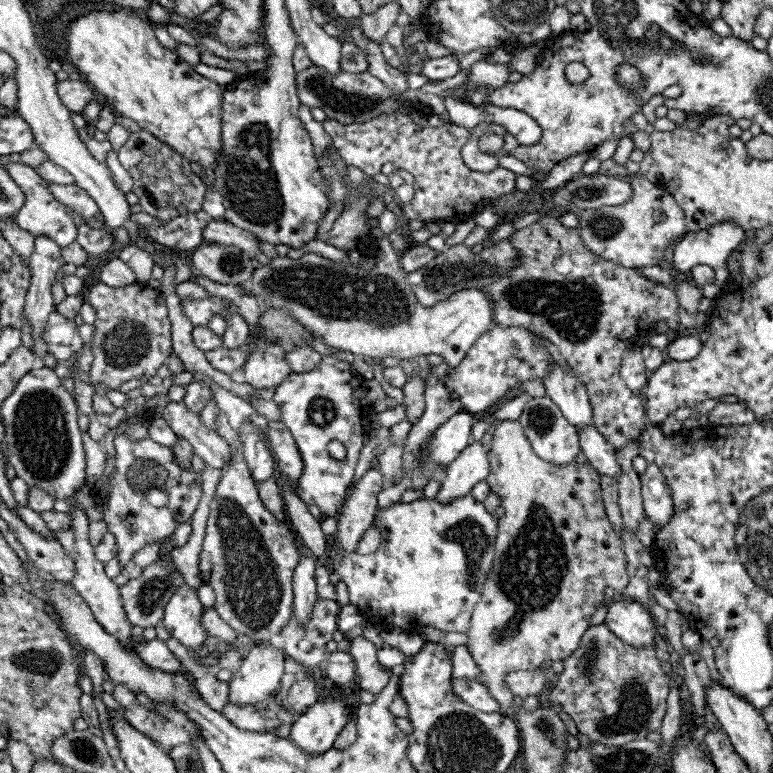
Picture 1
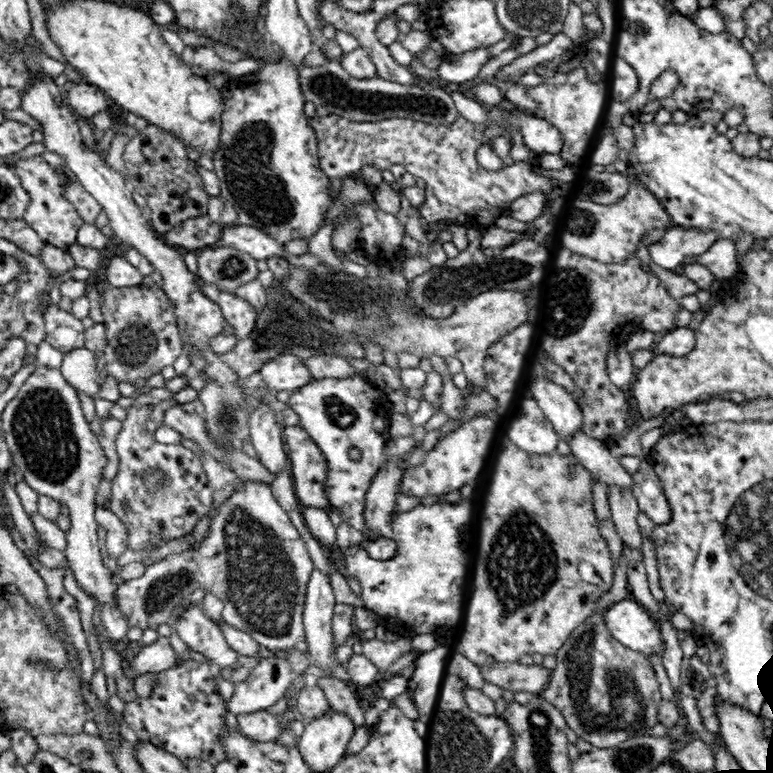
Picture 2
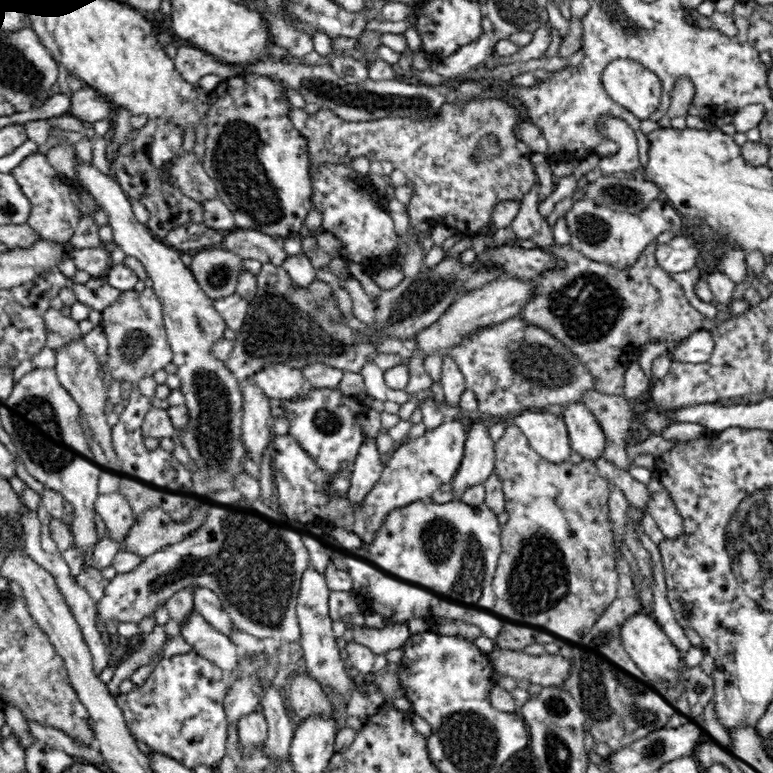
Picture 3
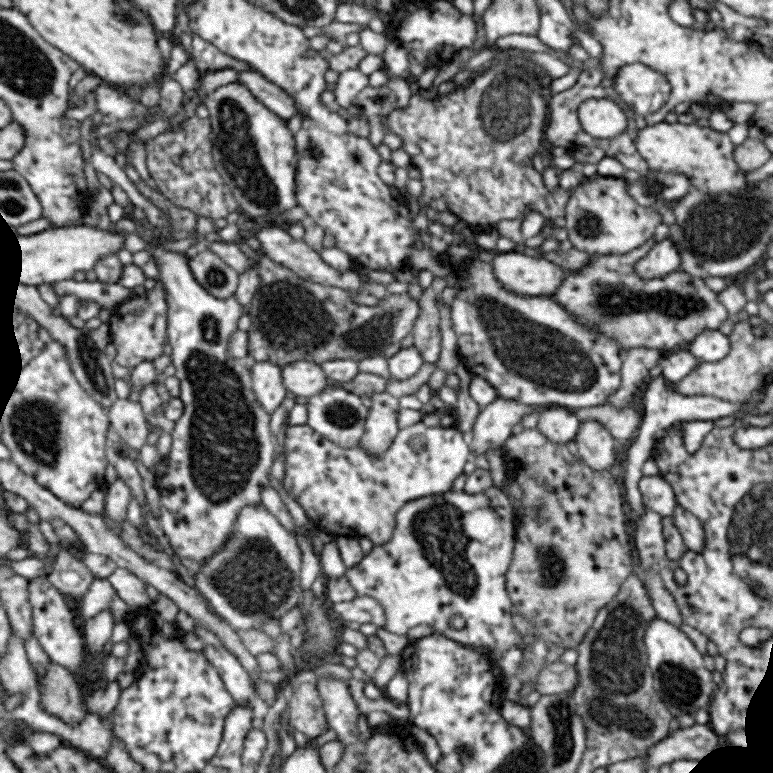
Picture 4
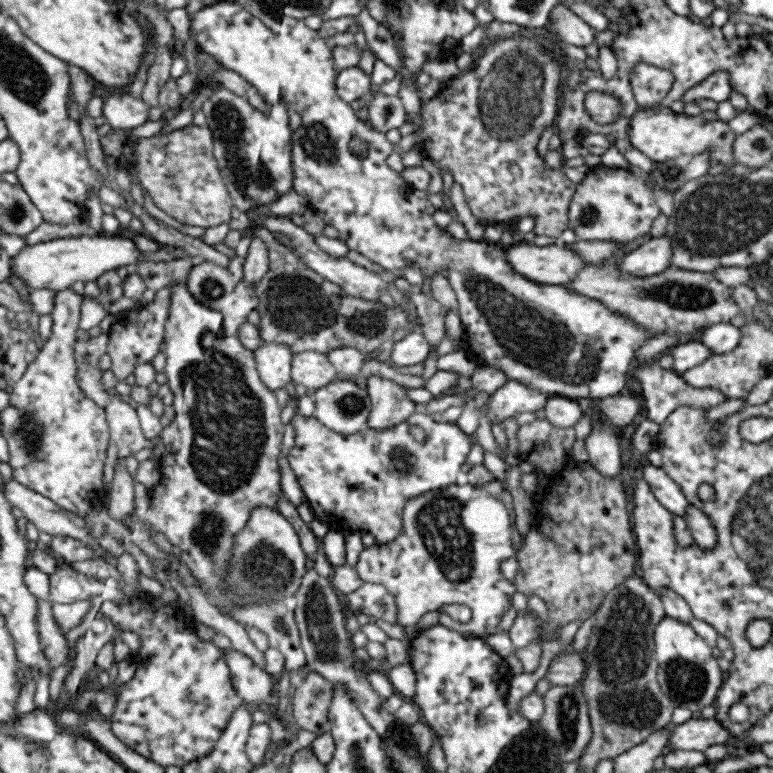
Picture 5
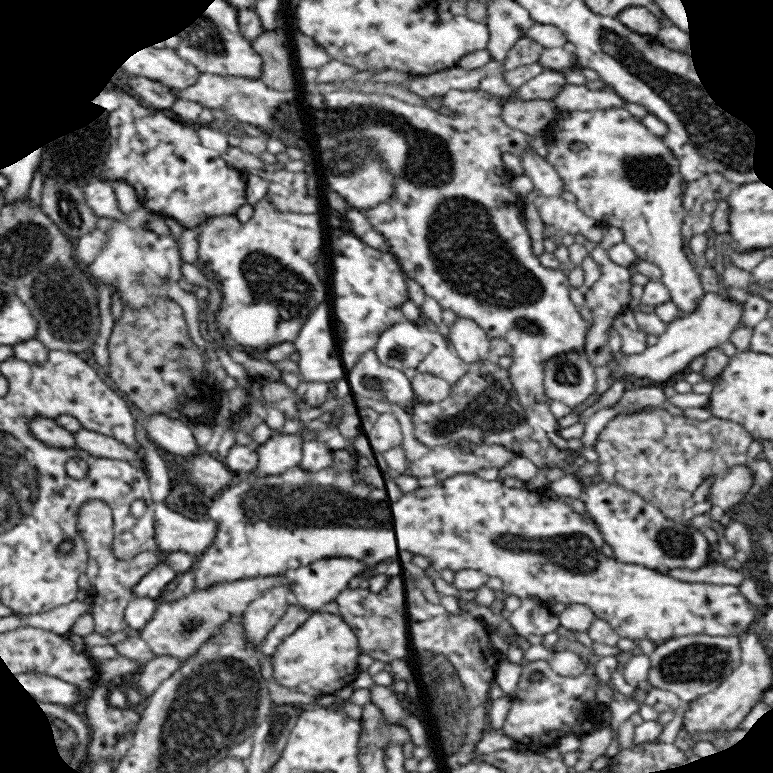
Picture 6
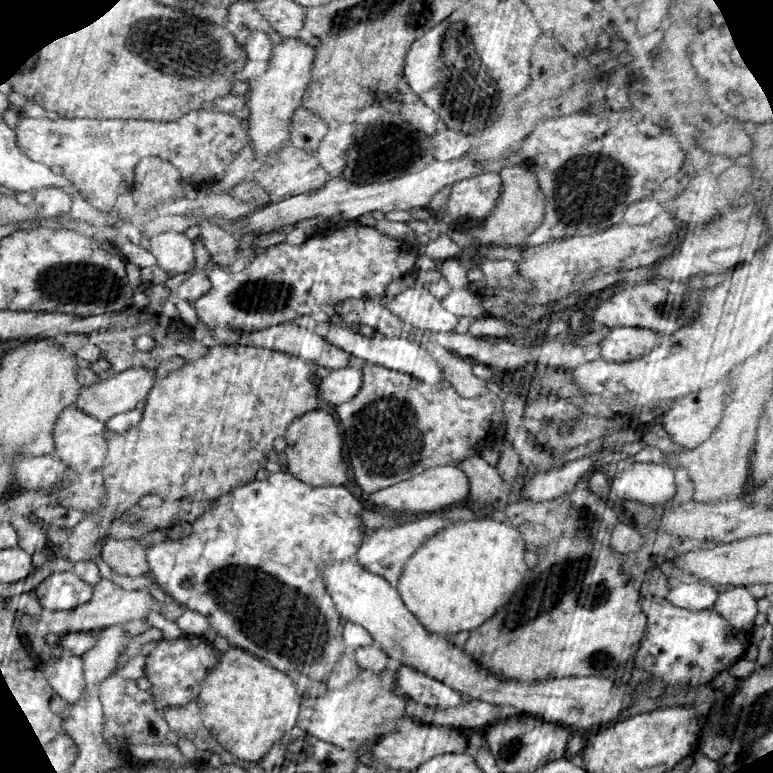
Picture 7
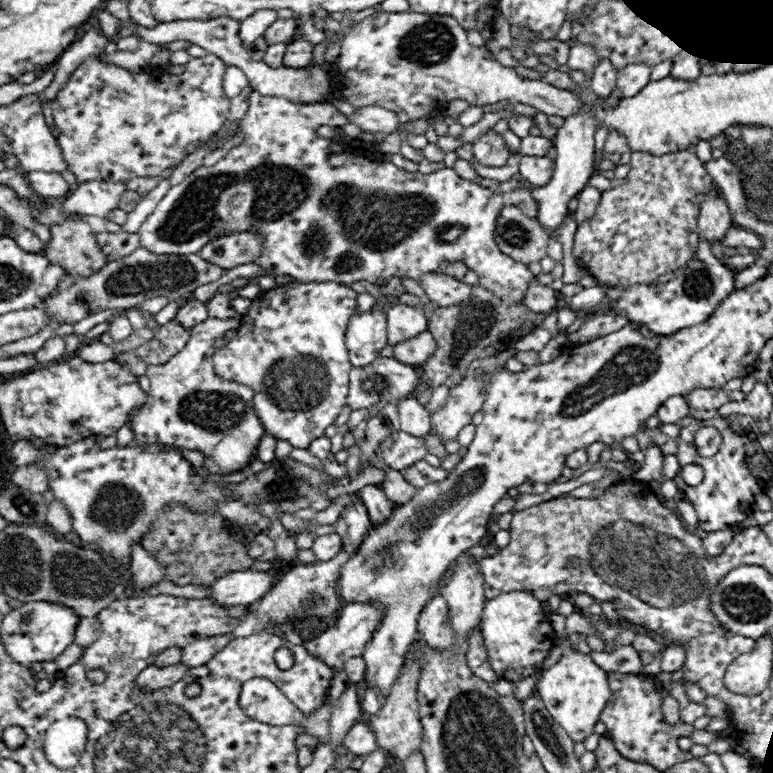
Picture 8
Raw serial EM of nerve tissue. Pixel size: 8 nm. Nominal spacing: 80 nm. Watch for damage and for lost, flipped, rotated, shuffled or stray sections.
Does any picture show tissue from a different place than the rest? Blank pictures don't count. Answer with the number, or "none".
7

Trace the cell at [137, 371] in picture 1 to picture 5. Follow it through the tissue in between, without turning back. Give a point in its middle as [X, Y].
[136, 336]

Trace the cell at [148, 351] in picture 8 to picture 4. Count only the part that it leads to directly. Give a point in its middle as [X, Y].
[361, 610]

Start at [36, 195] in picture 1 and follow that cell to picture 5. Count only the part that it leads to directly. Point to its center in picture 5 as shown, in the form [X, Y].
[31, 87]

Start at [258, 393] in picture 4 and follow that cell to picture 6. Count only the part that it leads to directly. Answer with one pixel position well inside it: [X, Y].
[471, 341]

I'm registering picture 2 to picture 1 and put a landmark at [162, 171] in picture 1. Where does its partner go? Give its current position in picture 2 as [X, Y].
[166, 172]

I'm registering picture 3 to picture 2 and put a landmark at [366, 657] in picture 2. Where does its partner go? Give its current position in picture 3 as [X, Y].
[357, 646]

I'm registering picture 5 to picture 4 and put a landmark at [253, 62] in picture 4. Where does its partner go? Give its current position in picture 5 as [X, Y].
[250, 71]

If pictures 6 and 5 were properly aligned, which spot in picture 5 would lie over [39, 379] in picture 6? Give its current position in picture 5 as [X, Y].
[690, 587]

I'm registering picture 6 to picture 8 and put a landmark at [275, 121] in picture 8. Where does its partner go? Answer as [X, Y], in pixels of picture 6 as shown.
[478, 117]

